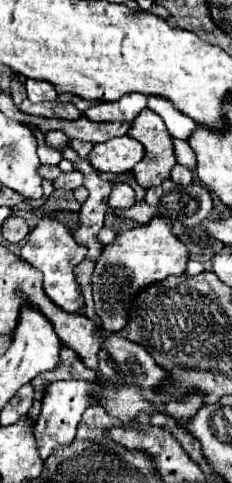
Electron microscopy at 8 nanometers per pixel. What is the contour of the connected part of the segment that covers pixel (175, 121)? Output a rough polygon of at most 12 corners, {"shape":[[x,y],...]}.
{"shape":[[149,96],[147,108],[163,118],[173,138],[189,140],[197,124],[165,98]]}

